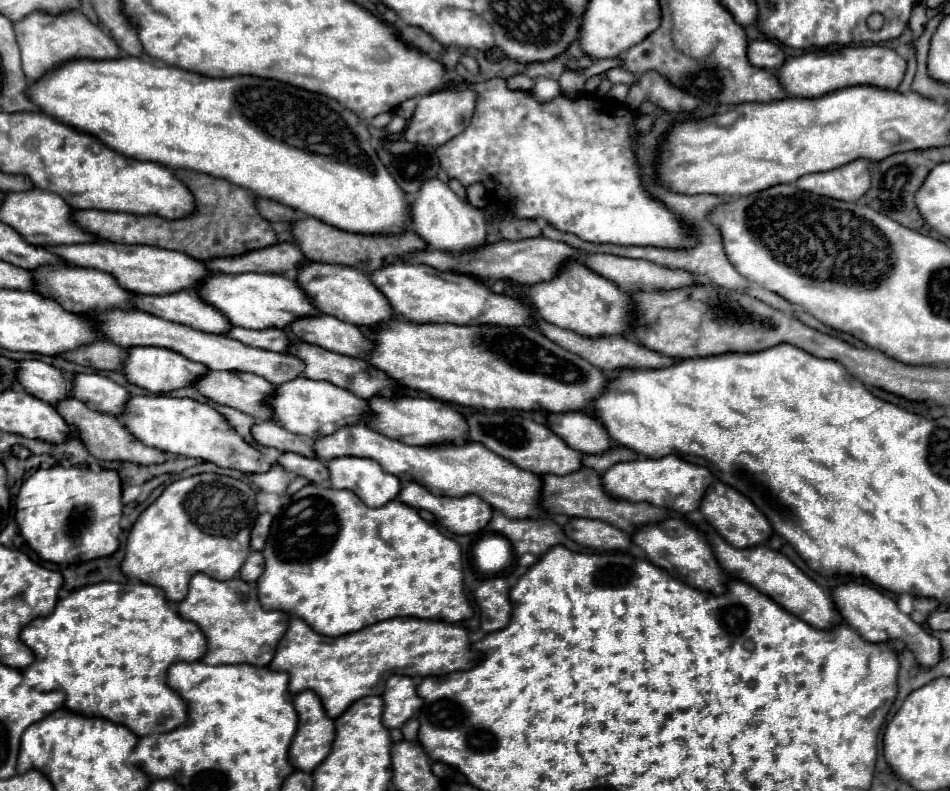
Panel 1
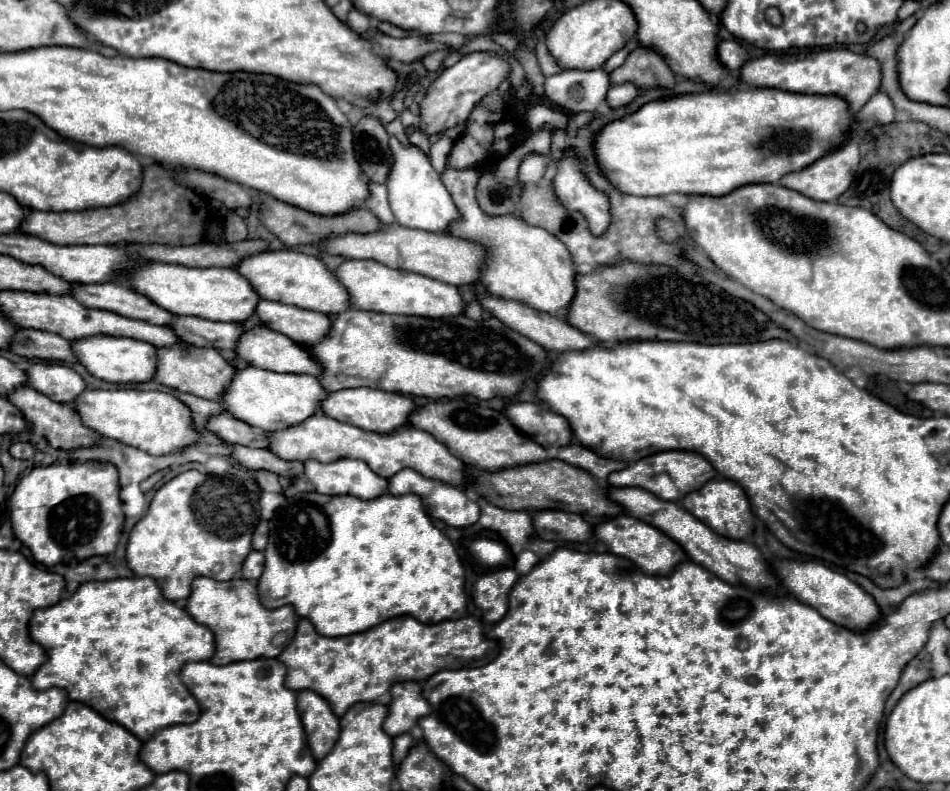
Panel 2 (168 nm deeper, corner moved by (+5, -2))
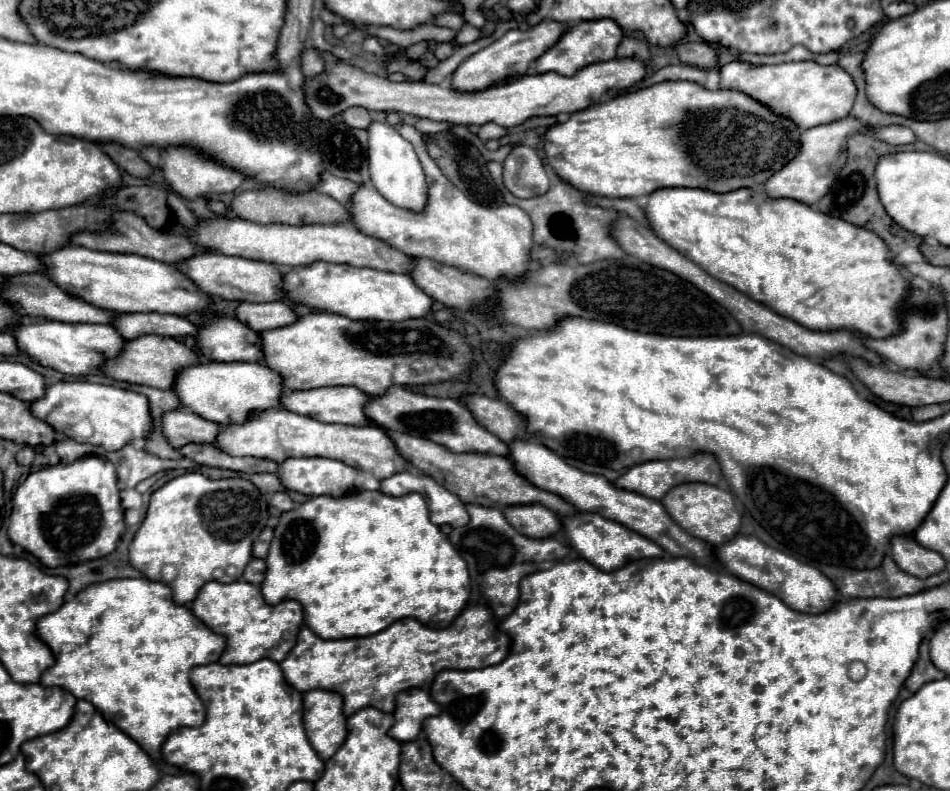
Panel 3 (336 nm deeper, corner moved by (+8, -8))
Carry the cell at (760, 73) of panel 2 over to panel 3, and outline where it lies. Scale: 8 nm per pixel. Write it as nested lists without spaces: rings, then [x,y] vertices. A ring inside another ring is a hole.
[[[813,60],[783,62],[773,66],[731,62],[721,66],[719,72],[721,72],[721,88],[741,90],[753,96],[755,100],[761,100],[761,104],[769,104],[773,112],[789,116],[803,130],[847,118],[857,96],[857,84],[849,72],[845,72],[841,66],[823,66]]]

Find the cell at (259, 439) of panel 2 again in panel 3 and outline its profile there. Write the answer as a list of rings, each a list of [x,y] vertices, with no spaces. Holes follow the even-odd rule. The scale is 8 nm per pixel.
[[[181,408],[175,412],[167,412],[163,416],[163,432],[171,442],[171,446],[181,448],[193,442],[215,444],[221,432],[221,426],[217,422],[197,416],[189,408]]]

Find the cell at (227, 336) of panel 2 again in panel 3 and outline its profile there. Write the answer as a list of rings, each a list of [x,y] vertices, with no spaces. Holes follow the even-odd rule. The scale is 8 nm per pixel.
[[[119,314],[119,320],[113,324],[127,340],[135,340],[139,336],[155,334],[155,336],[197,336],[199,328],[181,318],[181,316],[169,316],[169,314]]]

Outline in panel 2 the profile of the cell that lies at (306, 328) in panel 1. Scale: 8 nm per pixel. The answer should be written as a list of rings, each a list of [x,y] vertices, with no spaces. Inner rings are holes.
[[[260,300],[256,306],[256,314],[260,316],[264,326],[282,332],[294,342],[306,346],[316,344],[330,330],[330,318],[326,314],[304,310],[298,306],[288,306],[282,302]]]

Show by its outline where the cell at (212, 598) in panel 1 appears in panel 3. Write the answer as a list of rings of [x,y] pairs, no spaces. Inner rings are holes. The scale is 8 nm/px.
[[[245,580],[231,584],[207,582],[197,592],[191,604],[191,612],[213,632],[225,636],[227,646],[221,664],[253,664],[257,660],[269,658],[281,662],[297,642],[299,628],[303,626],[303,608],[295,600],[285,600],[277,606],[267,606],[259,586]]]

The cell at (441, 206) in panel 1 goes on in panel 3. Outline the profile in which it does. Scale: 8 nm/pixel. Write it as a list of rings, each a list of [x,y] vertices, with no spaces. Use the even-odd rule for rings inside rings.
[[[373,122],[367,128],[367,132],[369,132],[369,172],[371,172],[371,182],[375,190],[397,208],[403,208],[415,214],[423,212],[429,202],[427,180],[413,144],[401,138],[401,134],[389,124]]]

